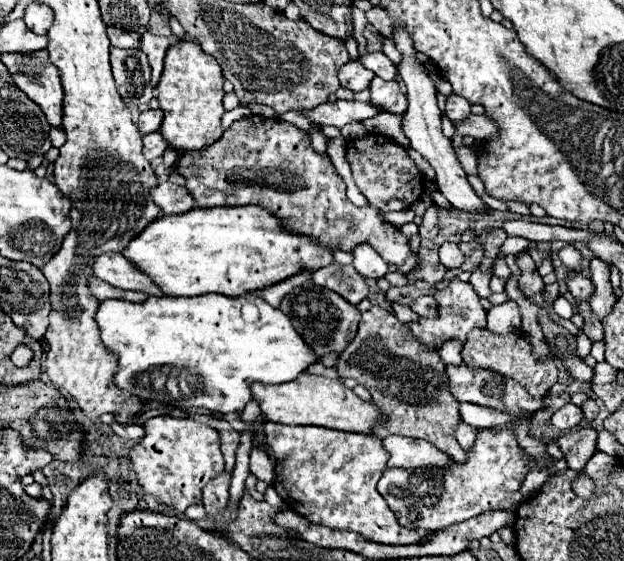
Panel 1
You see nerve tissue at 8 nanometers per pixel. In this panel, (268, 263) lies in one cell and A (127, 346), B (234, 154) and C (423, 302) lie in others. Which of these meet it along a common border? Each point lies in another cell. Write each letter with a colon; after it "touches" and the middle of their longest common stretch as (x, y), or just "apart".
A: touches (209, 293)
B: touches (259, 207)
C: apart

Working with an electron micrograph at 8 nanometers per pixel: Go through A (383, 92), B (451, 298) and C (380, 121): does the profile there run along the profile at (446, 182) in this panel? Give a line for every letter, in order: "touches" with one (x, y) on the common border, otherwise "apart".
A: touches (407, 105)
B: apart
C: touches (403, 131)

